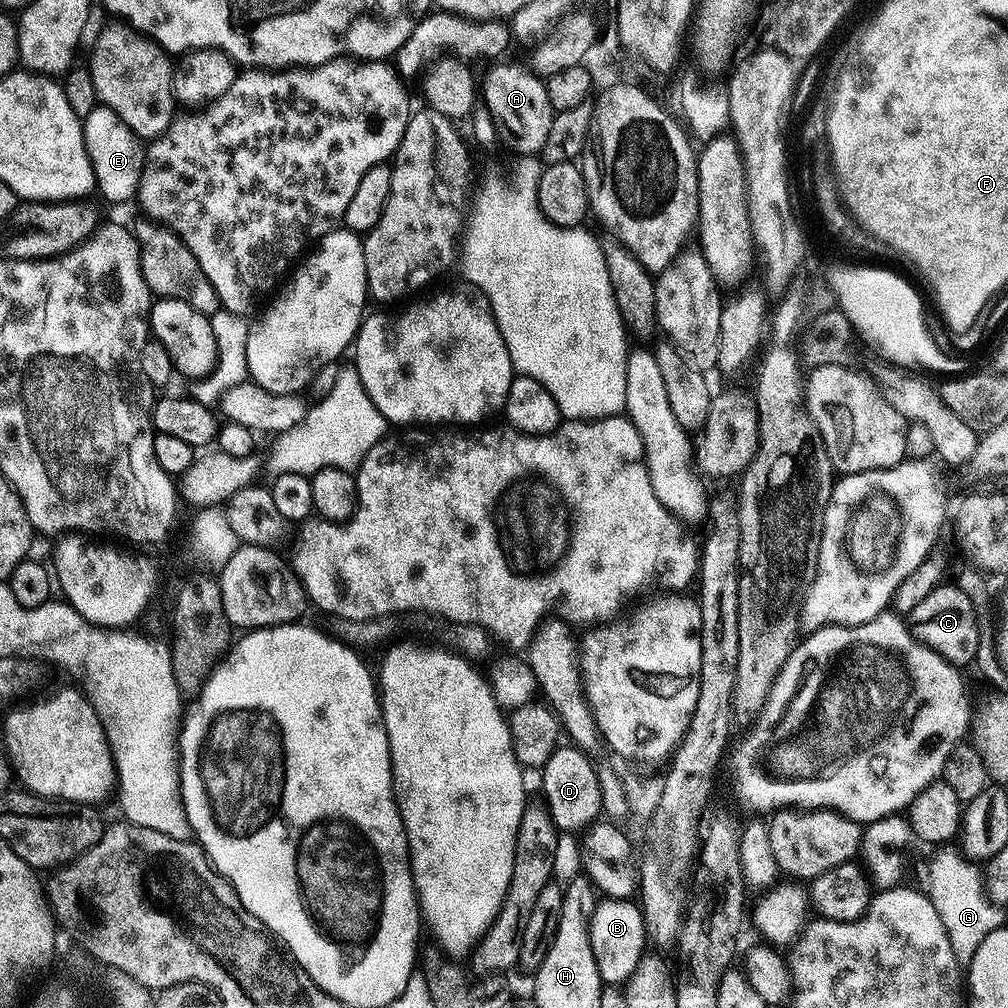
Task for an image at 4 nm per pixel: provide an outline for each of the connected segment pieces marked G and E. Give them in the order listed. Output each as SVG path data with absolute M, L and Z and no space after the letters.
M944 846L932 856L928 869L924 872L923 891L934 902L934 910L938 910L938 918L942 918L942 926L946 926L946 938L950 938L950 946L954 950L954 958L961 966L972 963L978 946L982 946L982 938L994 930L1005 927L1005 905L995 904L984 889L984 874L977 861L968 859L963 852L952 846Z
M98 106L90 110L90 114L83 117L84 145L86 154L92 163L94 178L96 179L95 191L101 192L112 204L124 204L128 199L135 197L140 190L140 179L144 169L146 155L145 145L139 136L114 114L114 110Z

